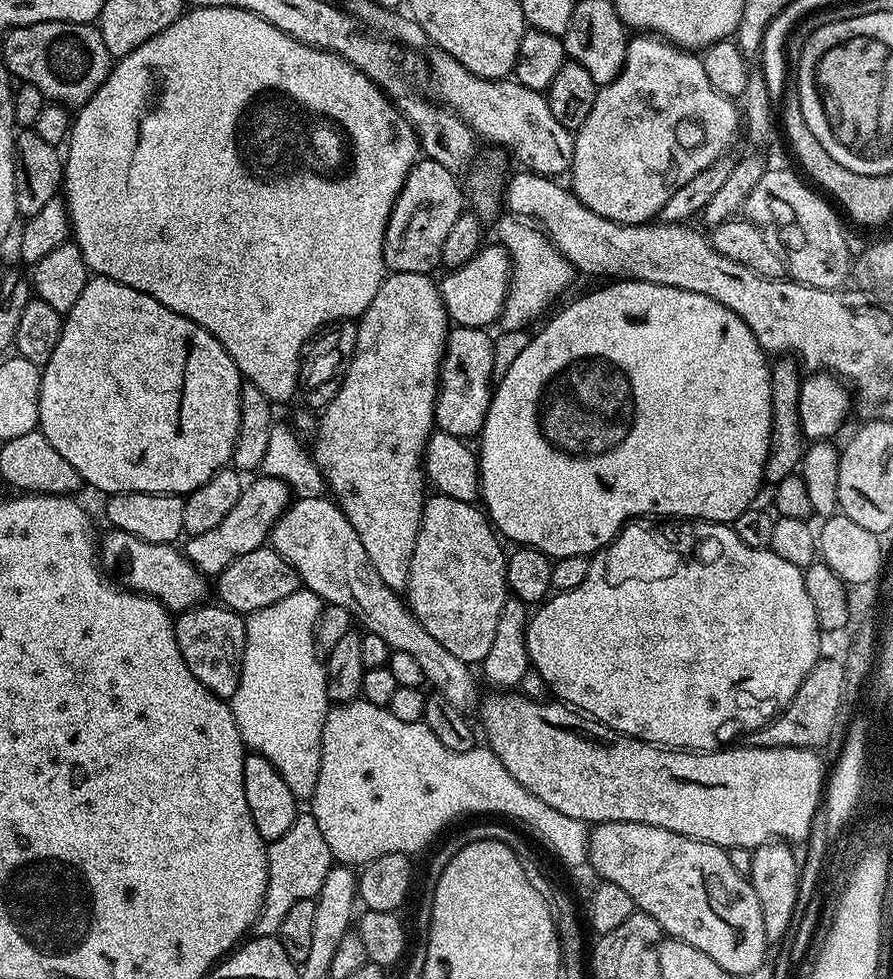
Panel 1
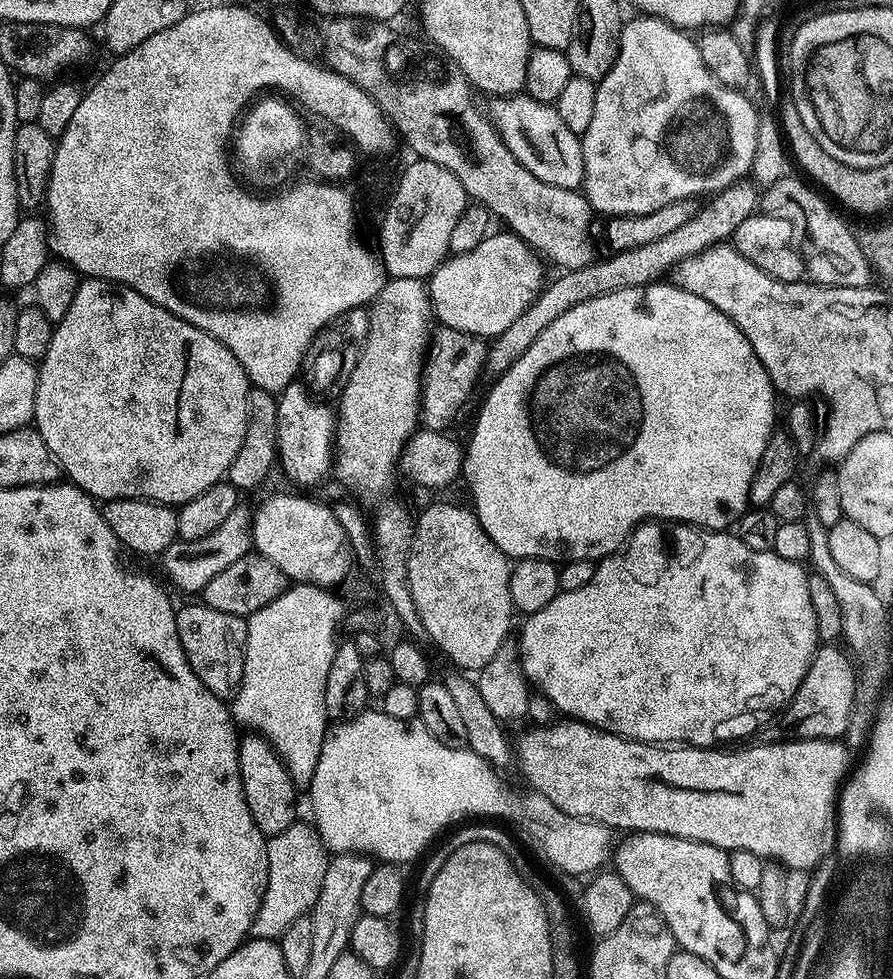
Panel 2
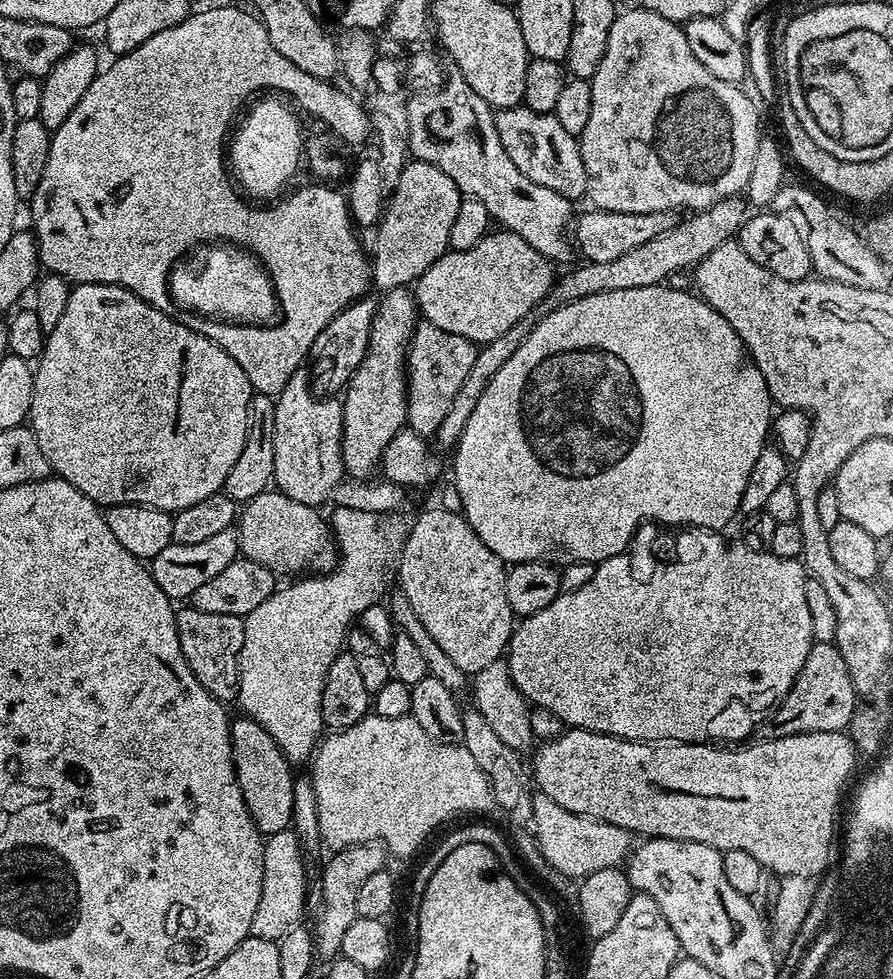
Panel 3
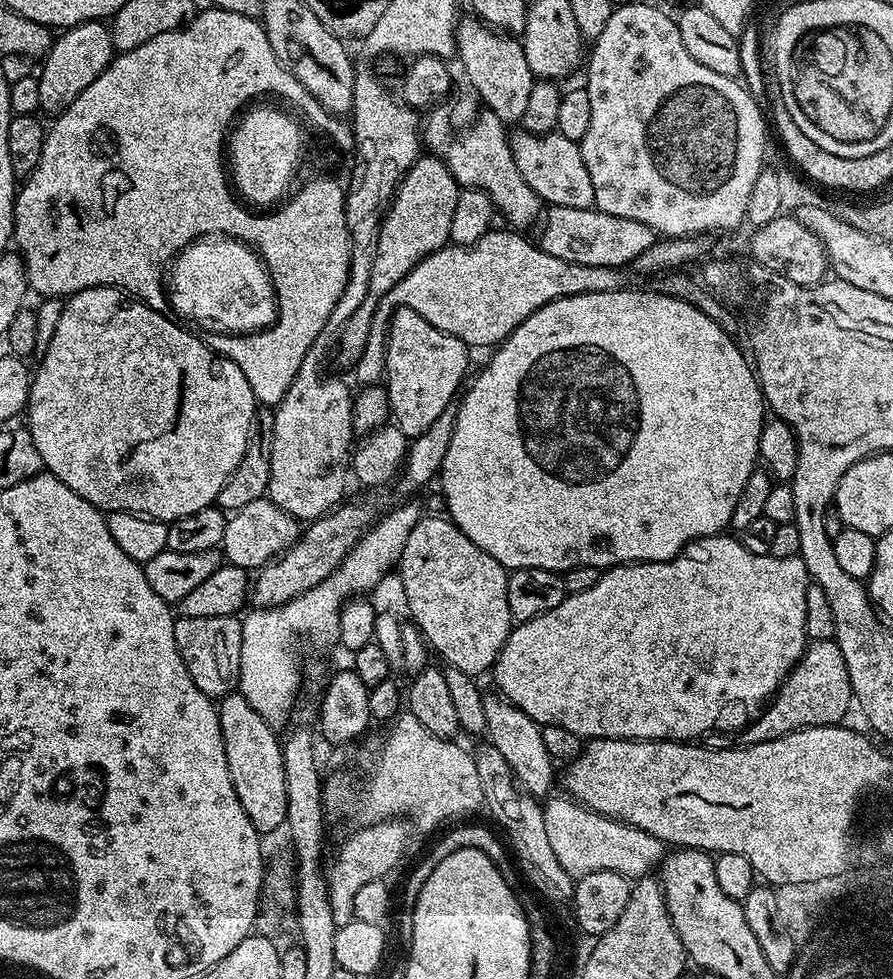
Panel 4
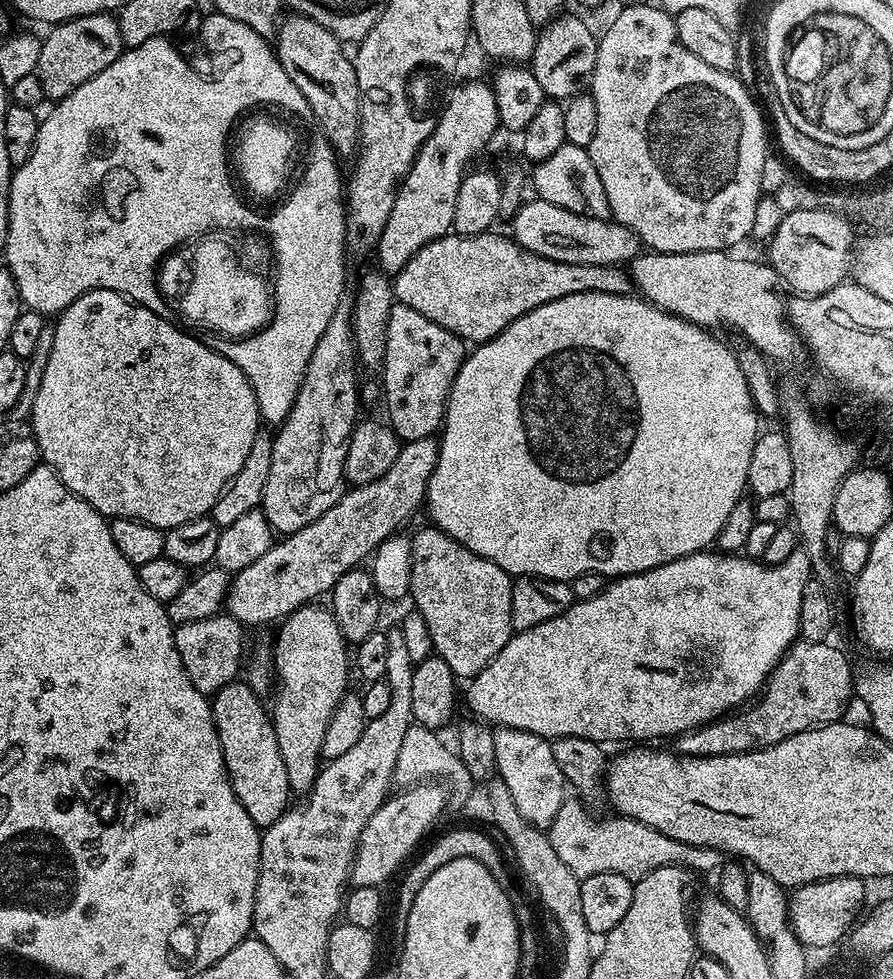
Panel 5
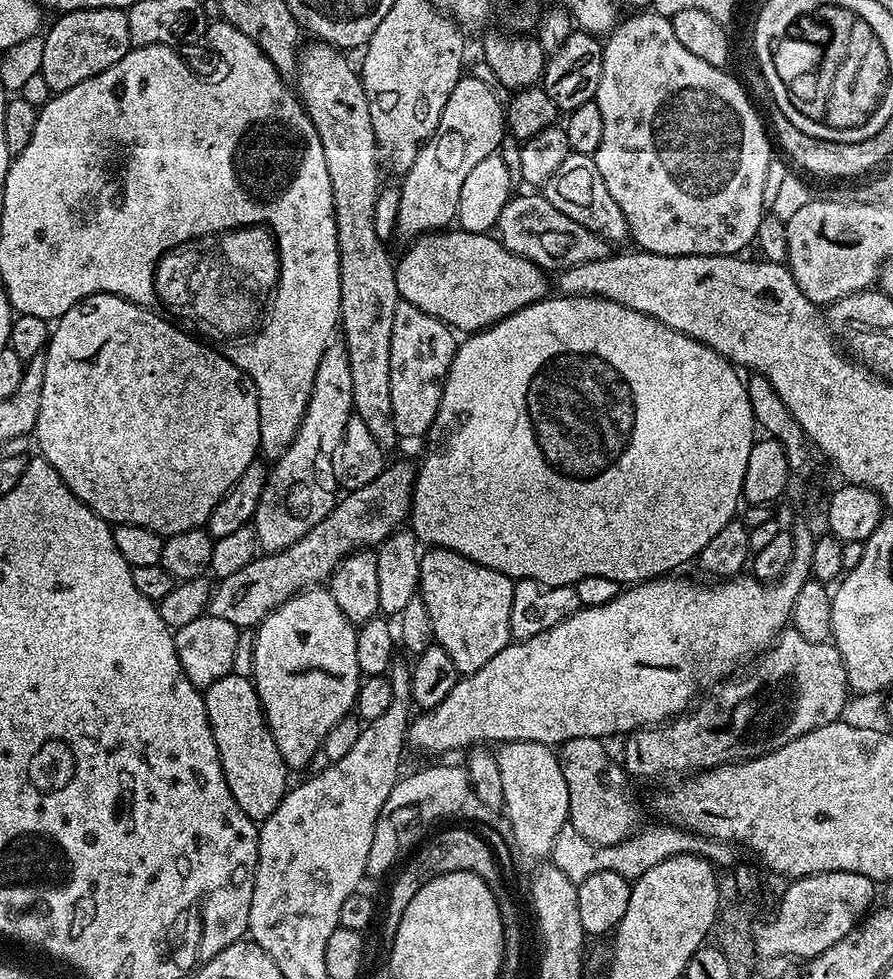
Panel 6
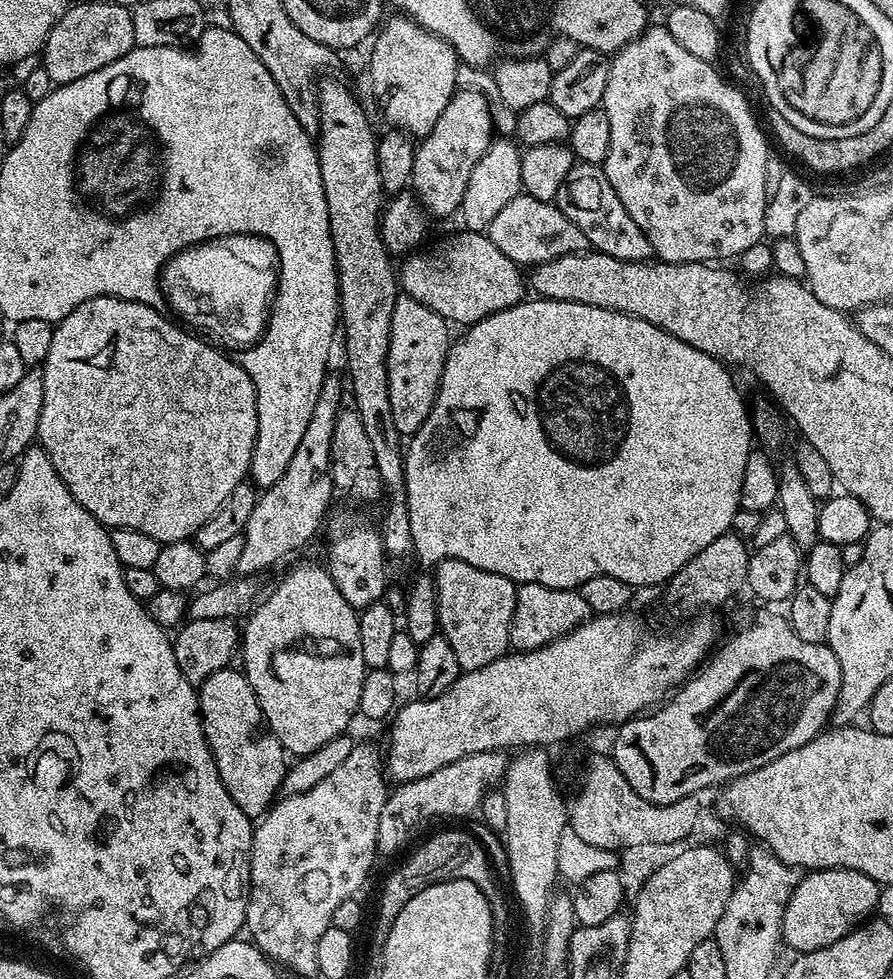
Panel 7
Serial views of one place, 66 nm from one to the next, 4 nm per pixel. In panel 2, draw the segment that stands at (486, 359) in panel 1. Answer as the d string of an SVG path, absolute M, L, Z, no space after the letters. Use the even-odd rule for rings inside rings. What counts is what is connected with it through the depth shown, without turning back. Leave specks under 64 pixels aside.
M437 327L430 337L424 361L424 375L420 389L420 418L423 427L444 432L464 408L476 379L481 379L488 344L481 337L462 330Z

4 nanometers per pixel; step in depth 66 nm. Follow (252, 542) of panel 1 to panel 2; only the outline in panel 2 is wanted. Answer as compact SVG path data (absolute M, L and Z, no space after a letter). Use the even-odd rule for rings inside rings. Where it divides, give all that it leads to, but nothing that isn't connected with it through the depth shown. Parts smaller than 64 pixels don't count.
M247 503L237 504L232 513L225 518L222 526L206 538L197 540L177 539L172 545L162 553L164 568L168 576L184 592L203 593L206 582L211 582L215 576L222 574L226 566L231 566L233 562L238 562L238 558L249 555L253 551L252 547L252 522L253 513L248 513Z

